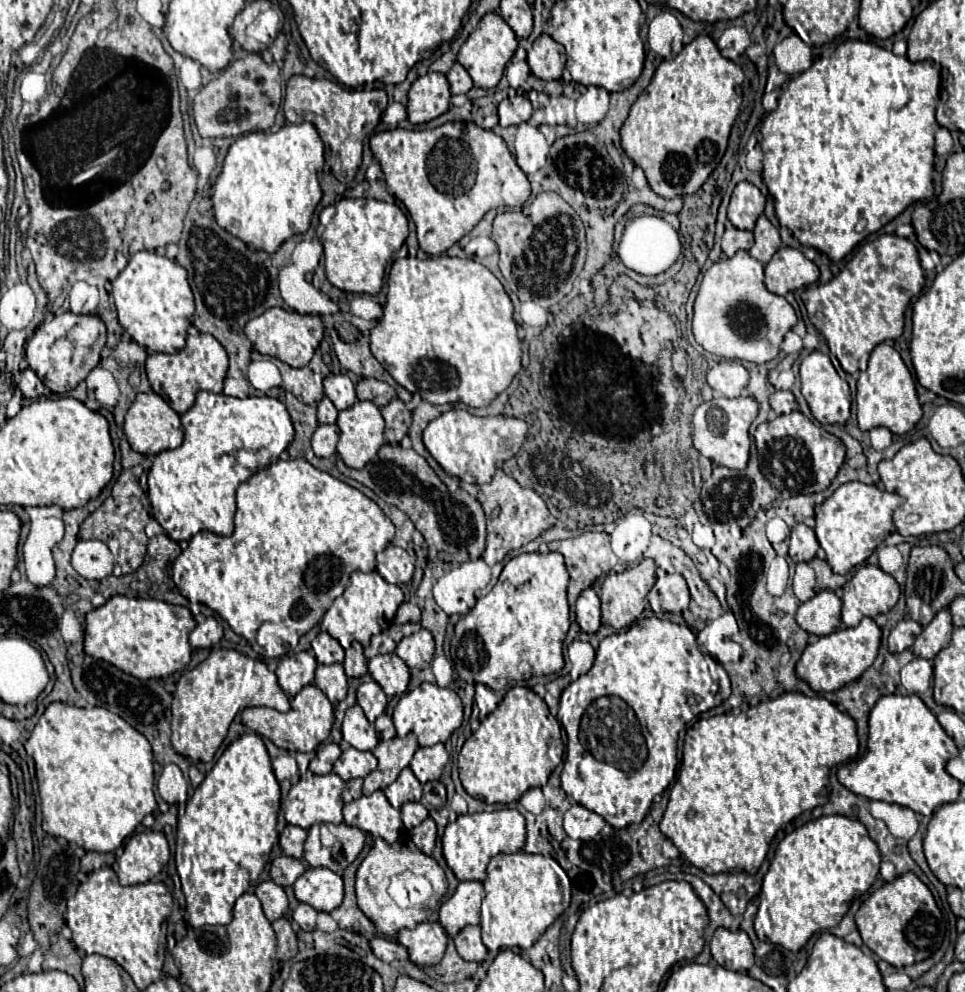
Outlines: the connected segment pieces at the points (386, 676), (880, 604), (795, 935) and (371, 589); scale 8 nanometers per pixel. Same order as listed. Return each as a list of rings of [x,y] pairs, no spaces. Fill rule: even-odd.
[[[379,654],[369,660],[369,674],[391,698],[403,694],[409,684],[409,668],[397,654]]]
[[[865,564],[843,586],[841,620],[847,628],[853,628],[859,624],[859,612],[869,618],[887,614],[897,604],[899,594],[899,584],[891,574],[883,572],[879,566]]]
[[[841,814],[821,816],[793,830],[777,846],[769,872],[763,878],[763,886],[758,895],[758,911],[755,916],[755,932],[758,938],[793,952],[801,950],[817,930],[829,930],[841,922],[841,918],[851,906],[851,900],[857,894],[865,894],[873,886],[879,874],[879,864],[881,864],[879,848],[869,838],[865,826],[859,820],[851,820]]]
[[[375,570],[373,572],[353,572],[345,592],[333,602],[333,606],[323,616],[323,626],[346,650],[353,642],[359,642],[363,648],[369,646],[371,636],[387,630],[395,618],[399,604],[403,602],[403,590],[395,584],[383,580]]]

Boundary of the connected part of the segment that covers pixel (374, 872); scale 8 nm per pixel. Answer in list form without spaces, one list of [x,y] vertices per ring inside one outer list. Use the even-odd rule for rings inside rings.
[[[375,838],[371,852],[365,856],[365,860],[361,862],[359,870],[357,870],[357,904],[363,910],[363,914],[367,918],[371,918],[371,922],[375,924],[377,932],[389,934],[391,938],[395,938],[395,934],[401,928],[415,928],[419,922],[427,920],[427,910],[437,910],[443,894],[447,892],[447,878],[445,872],[441,870],[441,866],[427,854],[419,852],[417,846],[405,838],[399,840],[395,844],[387,844],[383,838]]]

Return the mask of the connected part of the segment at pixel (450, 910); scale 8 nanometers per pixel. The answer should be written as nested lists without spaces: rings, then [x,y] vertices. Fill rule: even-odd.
[[[459,882],[455,894],[441,904],[439,922],[449,936],[459,934],[465,926],[479,924],[479,906],[485,898],[481,882]]]

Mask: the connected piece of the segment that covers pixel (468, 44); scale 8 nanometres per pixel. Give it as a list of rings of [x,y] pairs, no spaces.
[[[489,12],[481,18],[479,28],[461,46],[461,50],[457,54],[457,62],[471,74],[473,86],[477,86],[477,88],[495,88],[499,84],[499,80],[505,72],[505,66],[511,60],[515,48],[517,48],[515,32],[507,26],[507,22],[497,12]]]

